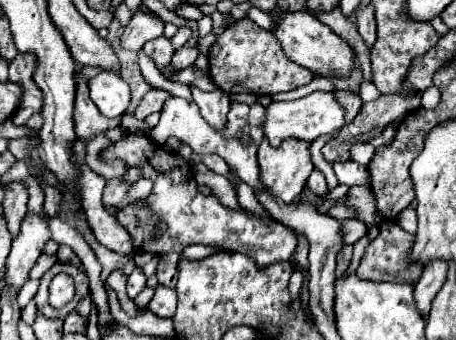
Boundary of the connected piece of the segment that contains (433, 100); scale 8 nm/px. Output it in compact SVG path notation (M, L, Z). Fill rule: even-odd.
M430 87L422 93L422 107L424 109L434 109L440 103L440 91L436 87Z

